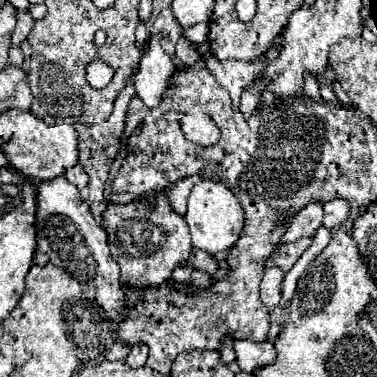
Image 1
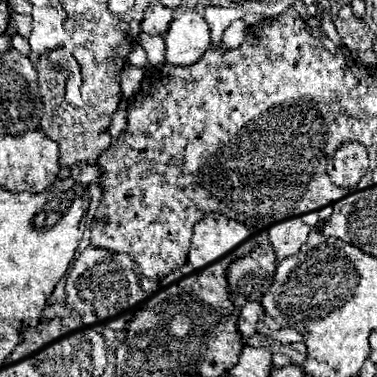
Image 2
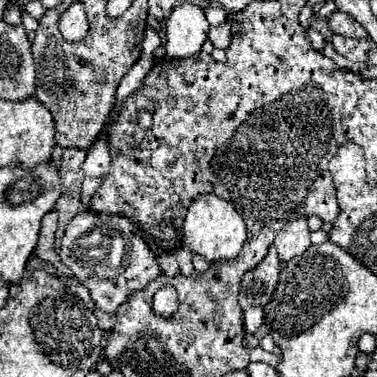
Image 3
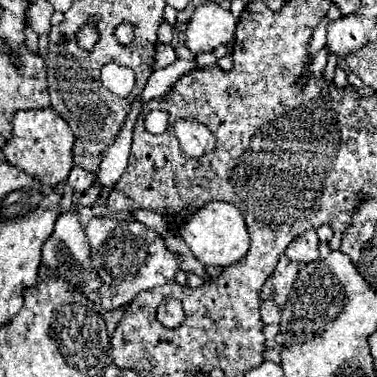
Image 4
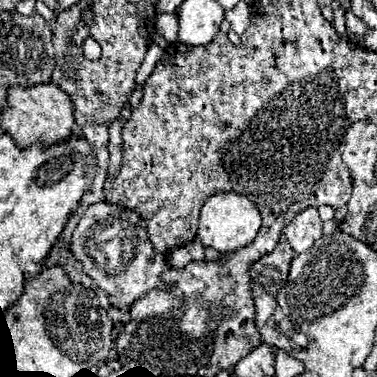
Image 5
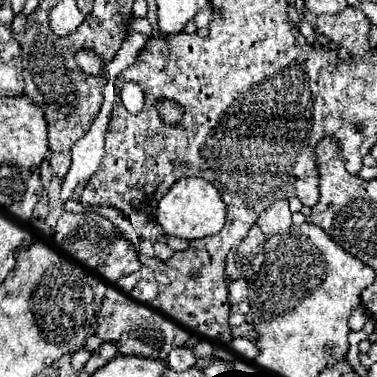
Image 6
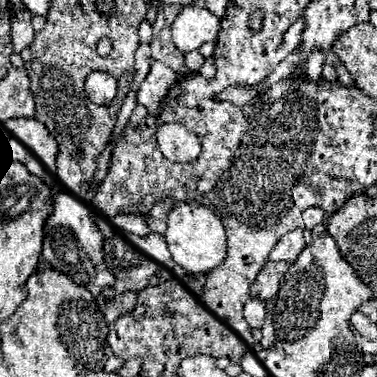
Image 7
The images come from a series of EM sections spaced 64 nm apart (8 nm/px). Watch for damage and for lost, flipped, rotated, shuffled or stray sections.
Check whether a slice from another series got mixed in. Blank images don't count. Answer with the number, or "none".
none

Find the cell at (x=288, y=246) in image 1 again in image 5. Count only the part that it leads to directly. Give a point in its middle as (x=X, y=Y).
(x=269, y=274)

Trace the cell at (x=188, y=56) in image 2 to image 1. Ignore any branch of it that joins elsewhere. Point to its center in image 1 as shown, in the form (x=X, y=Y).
(x=192, y=5)

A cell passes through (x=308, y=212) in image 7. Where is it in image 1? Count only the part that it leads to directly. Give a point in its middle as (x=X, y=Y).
(x=337, y=212)

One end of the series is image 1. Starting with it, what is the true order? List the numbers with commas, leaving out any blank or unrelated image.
1, 7, 4, 6, 3, 5, 2

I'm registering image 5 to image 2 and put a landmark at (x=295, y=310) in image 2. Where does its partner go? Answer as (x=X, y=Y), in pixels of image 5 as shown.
(x=304, y=308)

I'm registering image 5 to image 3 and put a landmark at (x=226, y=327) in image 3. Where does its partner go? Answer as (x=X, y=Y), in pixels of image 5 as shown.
(x=242, y=309)

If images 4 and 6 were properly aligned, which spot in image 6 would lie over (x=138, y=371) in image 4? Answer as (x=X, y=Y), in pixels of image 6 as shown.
(x=124, y=334)

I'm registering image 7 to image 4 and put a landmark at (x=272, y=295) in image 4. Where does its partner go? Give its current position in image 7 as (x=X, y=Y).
(x=256, y=301)

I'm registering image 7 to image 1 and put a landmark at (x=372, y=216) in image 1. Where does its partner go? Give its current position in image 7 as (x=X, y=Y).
(x=353, y=218)

